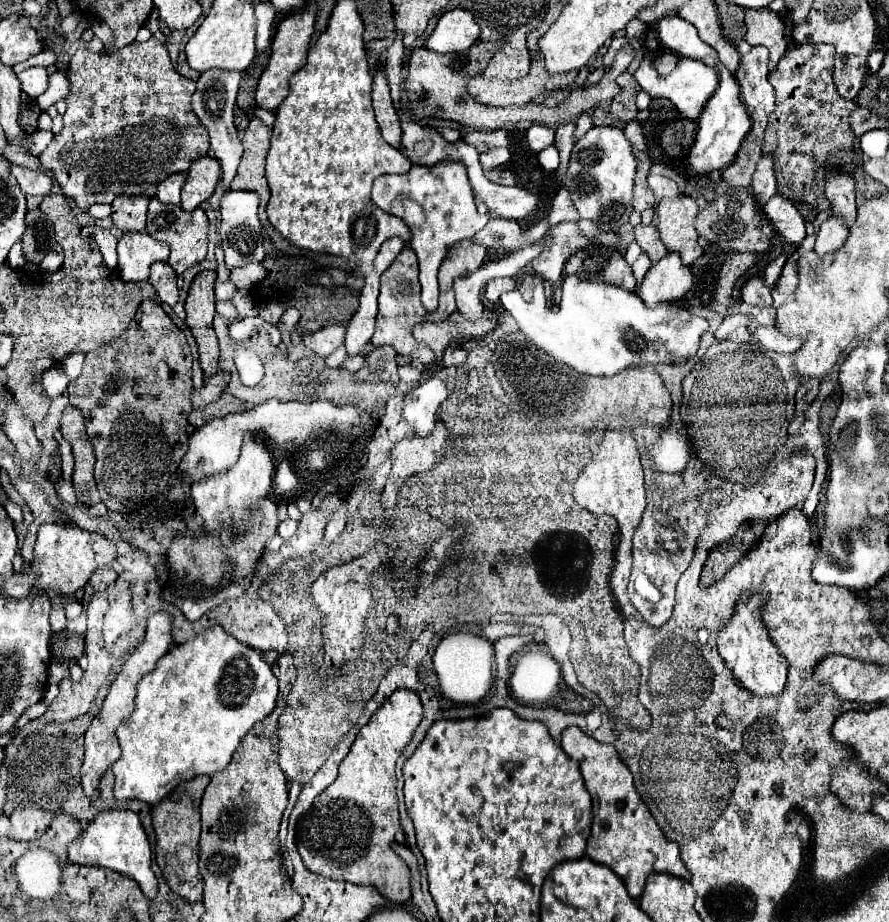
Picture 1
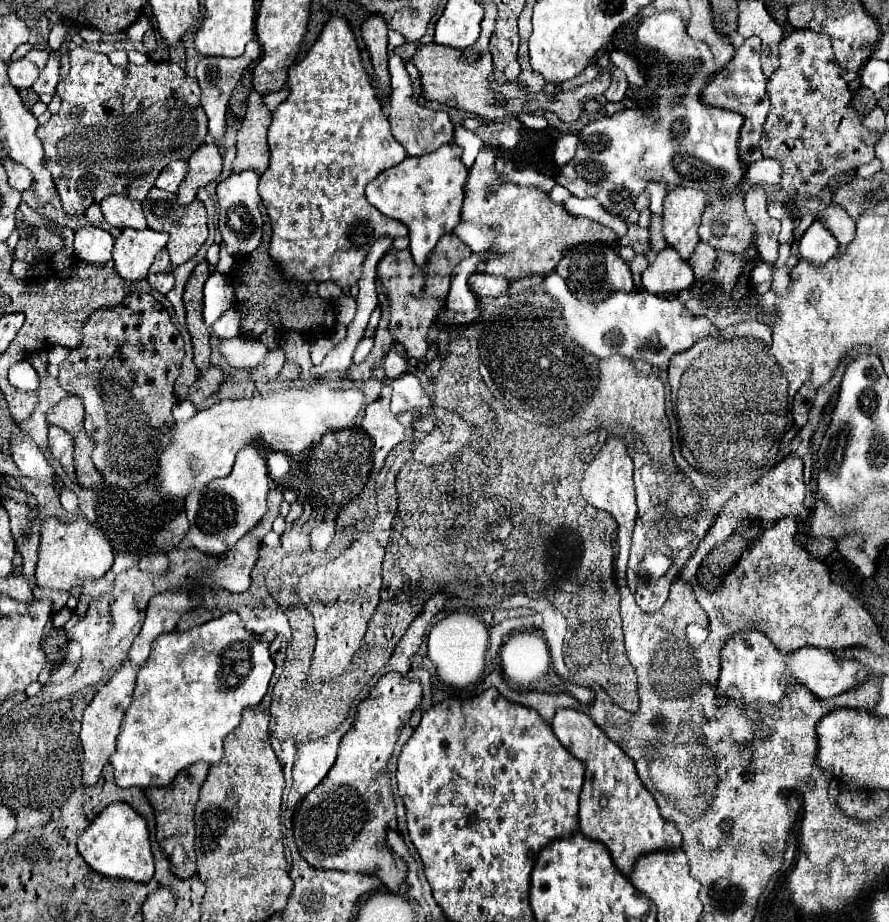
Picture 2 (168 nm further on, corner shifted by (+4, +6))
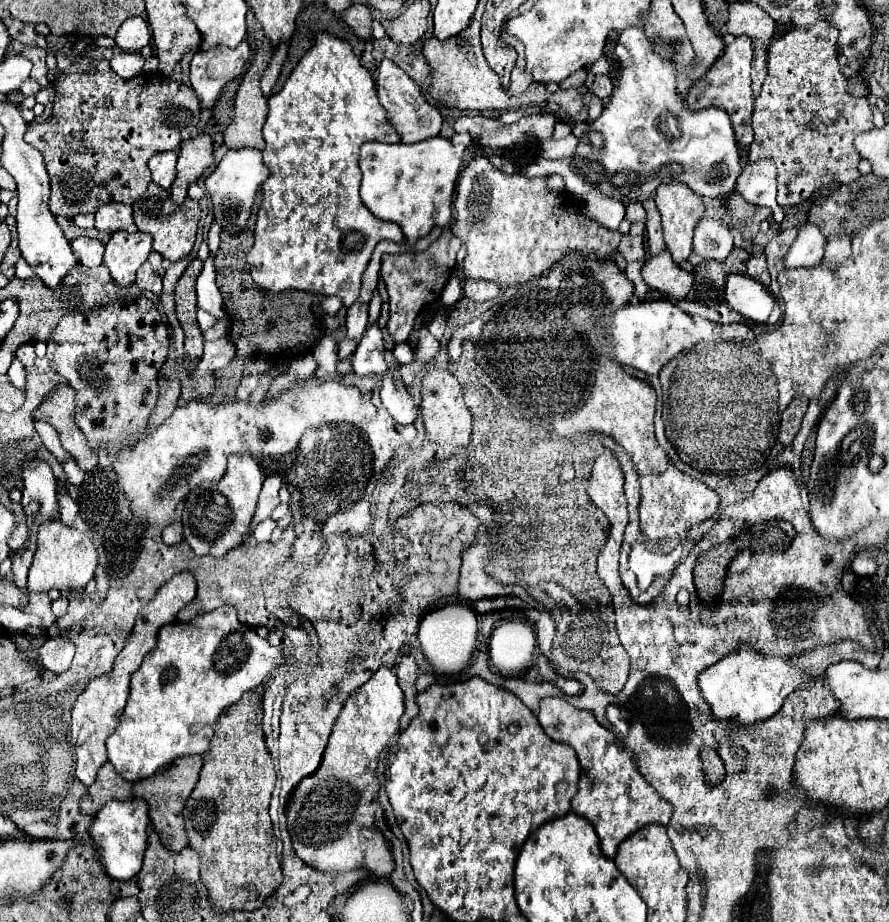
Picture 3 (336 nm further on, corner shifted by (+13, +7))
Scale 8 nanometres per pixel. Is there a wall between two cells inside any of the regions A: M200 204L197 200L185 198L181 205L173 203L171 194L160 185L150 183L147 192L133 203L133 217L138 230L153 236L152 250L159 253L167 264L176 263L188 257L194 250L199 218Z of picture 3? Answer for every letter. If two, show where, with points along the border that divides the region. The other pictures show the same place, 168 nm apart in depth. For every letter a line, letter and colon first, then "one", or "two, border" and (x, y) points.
A: one

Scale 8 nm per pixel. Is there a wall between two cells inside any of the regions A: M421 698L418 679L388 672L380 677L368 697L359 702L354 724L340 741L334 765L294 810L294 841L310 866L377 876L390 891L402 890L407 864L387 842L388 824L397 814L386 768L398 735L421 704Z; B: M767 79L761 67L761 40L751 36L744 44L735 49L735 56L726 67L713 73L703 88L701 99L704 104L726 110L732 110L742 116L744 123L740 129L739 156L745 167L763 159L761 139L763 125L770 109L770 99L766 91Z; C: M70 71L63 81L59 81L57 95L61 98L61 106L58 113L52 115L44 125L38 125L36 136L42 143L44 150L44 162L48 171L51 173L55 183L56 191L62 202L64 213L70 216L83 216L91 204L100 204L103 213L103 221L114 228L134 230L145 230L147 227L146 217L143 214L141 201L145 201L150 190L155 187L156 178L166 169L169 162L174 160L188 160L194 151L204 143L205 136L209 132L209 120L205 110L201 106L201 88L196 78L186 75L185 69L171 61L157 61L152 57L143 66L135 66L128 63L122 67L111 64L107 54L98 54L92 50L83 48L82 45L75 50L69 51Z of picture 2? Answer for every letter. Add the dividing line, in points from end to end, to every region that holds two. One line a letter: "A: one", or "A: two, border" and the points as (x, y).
A: one
B: one
C: two, border (140, 201), (122, 194), (111, 194), (107, 195), (100, 203)

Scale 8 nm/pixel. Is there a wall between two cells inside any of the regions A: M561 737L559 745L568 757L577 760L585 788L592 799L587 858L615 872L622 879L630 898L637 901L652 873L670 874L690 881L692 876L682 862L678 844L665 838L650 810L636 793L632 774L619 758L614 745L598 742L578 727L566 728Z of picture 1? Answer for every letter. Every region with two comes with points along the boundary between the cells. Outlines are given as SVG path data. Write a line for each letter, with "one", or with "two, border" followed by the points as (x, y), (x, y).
A: one

